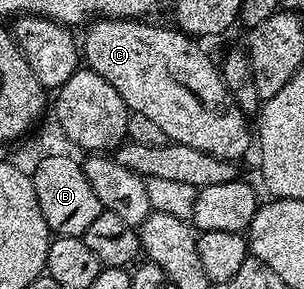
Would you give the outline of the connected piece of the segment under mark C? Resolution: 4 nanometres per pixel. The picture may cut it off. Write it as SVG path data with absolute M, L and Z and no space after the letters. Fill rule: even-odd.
M98 17L84 28L85 40L82 38L79 43L80 50L83 52L83 63L86 68L95 73L99 73L99 77L103 77L103 81L110 83L115 88L115 93L119 93L119 97L123 97L123 101L129 106L130 112L134 115L142 115L148 117L150 121L155 121L155 125L159 125L159 129L163 129L166 140L170 143L178 143L179 145L191 146L199 149L203 153L213 154L218 159L227 159L237 161L240 155L245 155L249 151L249 139L251 143L251 123L244 113L237 108L237 103L229 96L225 90L225 83L221 79L221 73L216 62L213 63L205 56L205 51L200 47L196 38L190 37L183 31L169 27L156 27L155 24L149 23L153 21L142 21L141 19L107 19Z

